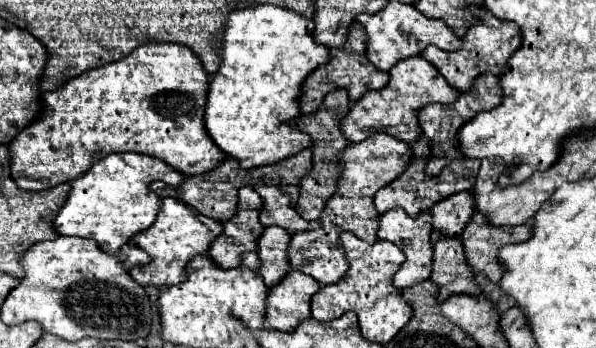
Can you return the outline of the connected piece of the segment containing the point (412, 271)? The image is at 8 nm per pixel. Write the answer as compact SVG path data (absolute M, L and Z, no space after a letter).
M396 209L396 211L388 211L380 217L378 237L386 239L386 241L392 241L394 245L398 245L406 253L406 263L394 275L394 287L396 289L408 289L408 287L414 287L416 283L422 283L422 281L430 279L430 273L432 273L430 233L432 233L432 215L428 211L420 213L418 217L410 217L410 215L406 215L404 209Z

